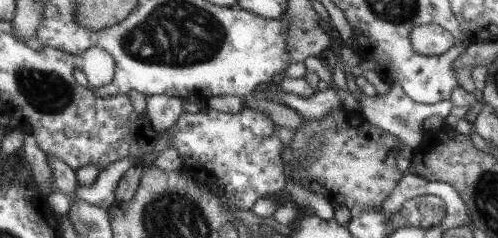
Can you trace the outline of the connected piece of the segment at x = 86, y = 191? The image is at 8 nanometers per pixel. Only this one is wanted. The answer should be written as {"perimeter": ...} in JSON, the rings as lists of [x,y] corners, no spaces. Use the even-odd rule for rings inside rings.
{"perimeter":[[[124,158],[100,171],[92,185],[77,185],[74,194],[91,206],[110,208],[117,201],[115,191],[128,168],[140,164],[137,158]]]}

